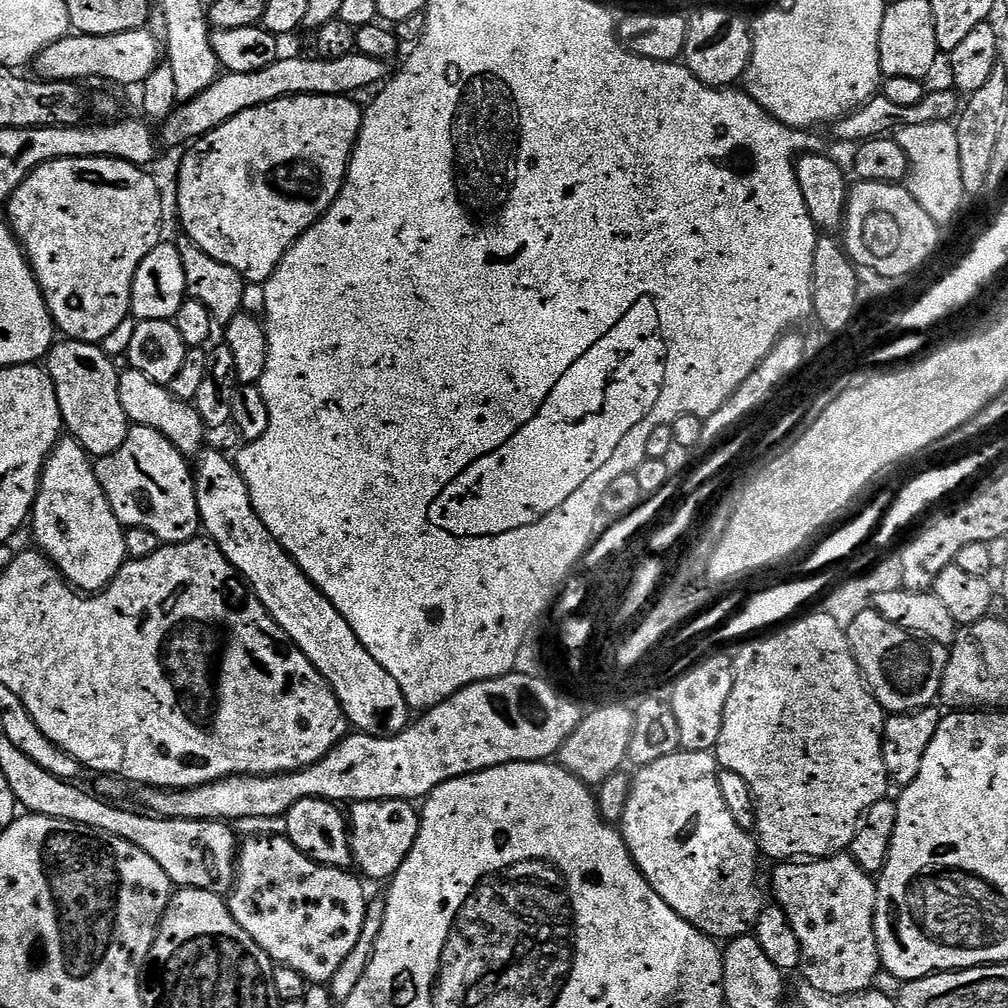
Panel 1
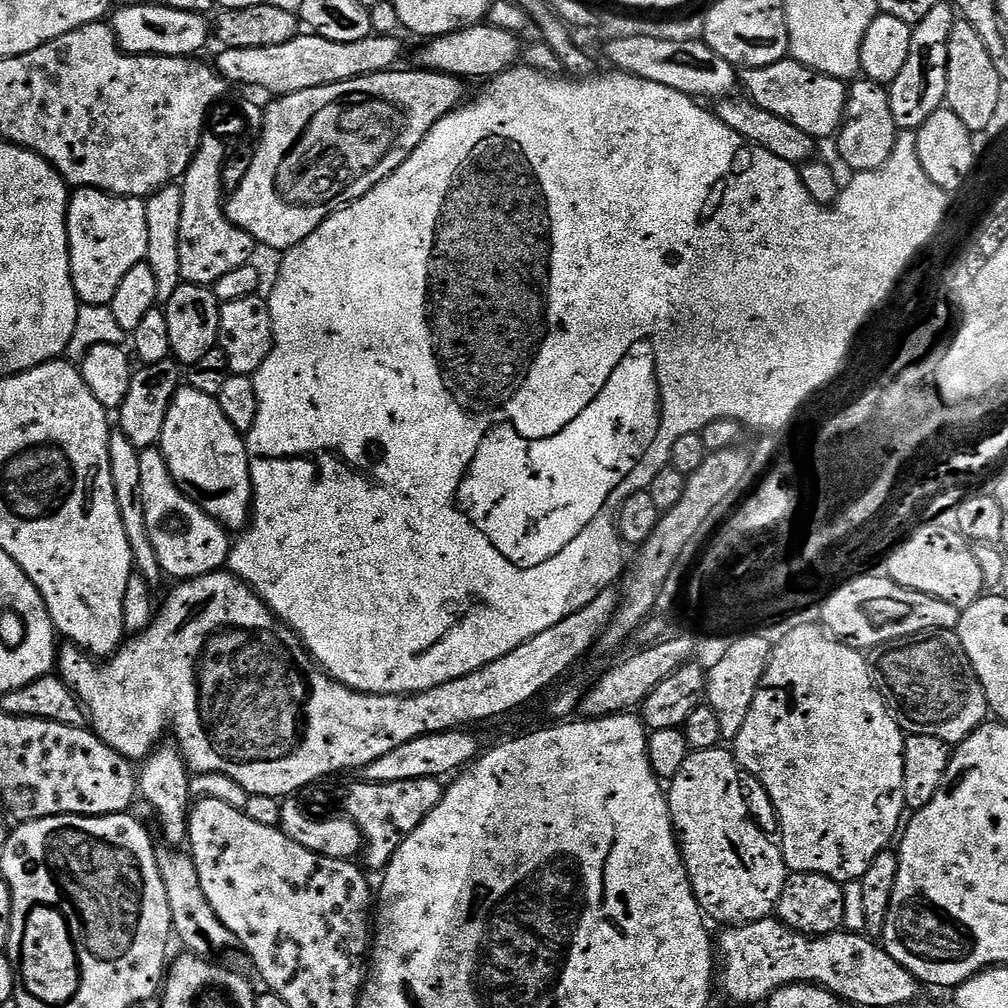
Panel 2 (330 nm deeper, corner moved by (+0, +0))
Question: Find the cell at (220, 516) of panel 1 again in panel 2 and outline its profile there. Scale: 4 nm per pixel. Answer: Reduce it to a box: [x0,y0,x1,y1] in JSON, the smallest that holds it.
[158,386,253,530]

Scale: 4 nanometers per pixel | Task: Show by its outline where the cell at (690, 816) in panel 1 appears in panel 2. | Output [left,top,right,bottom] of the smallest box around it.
[667,747,790,926]

